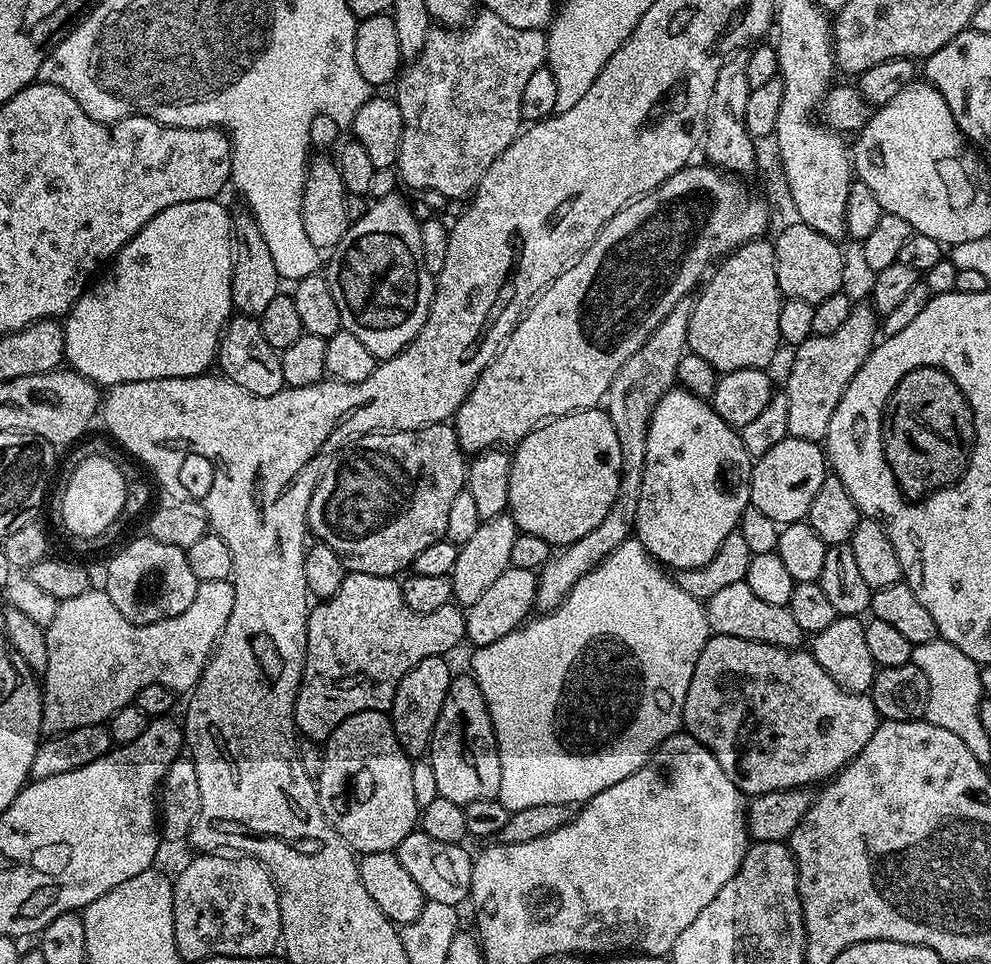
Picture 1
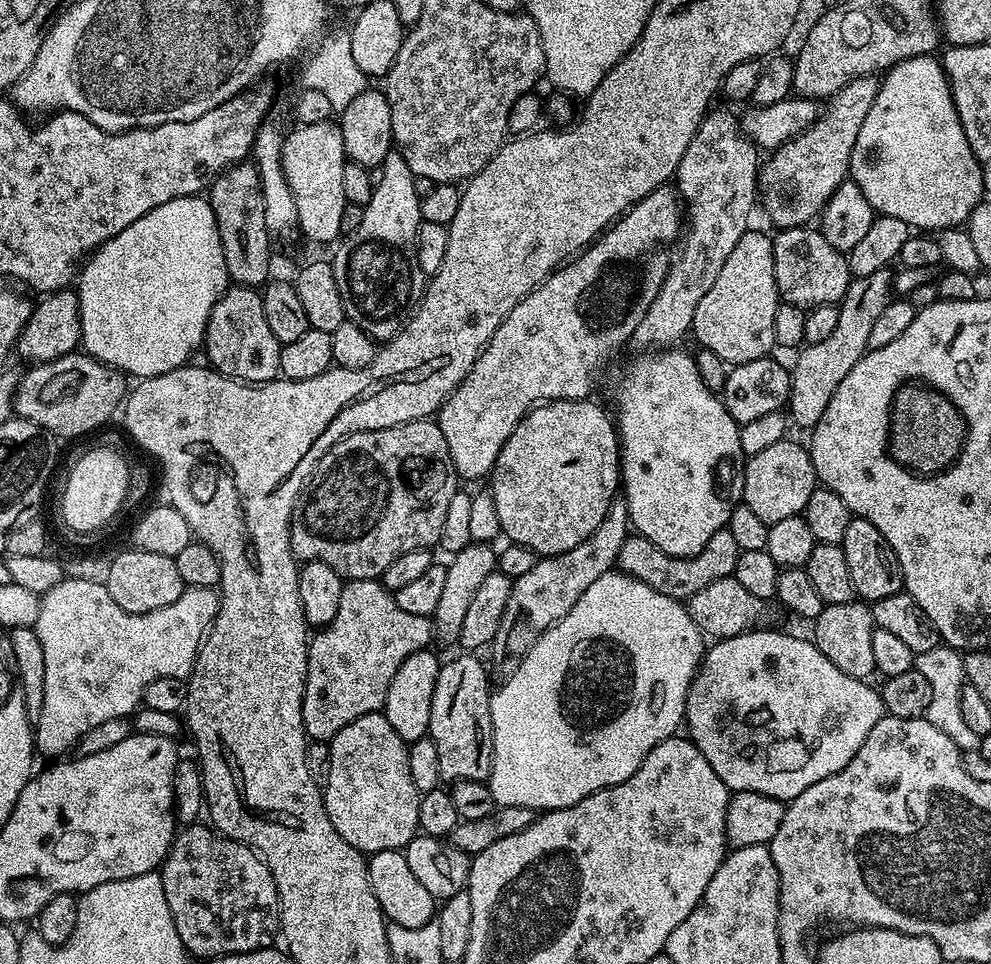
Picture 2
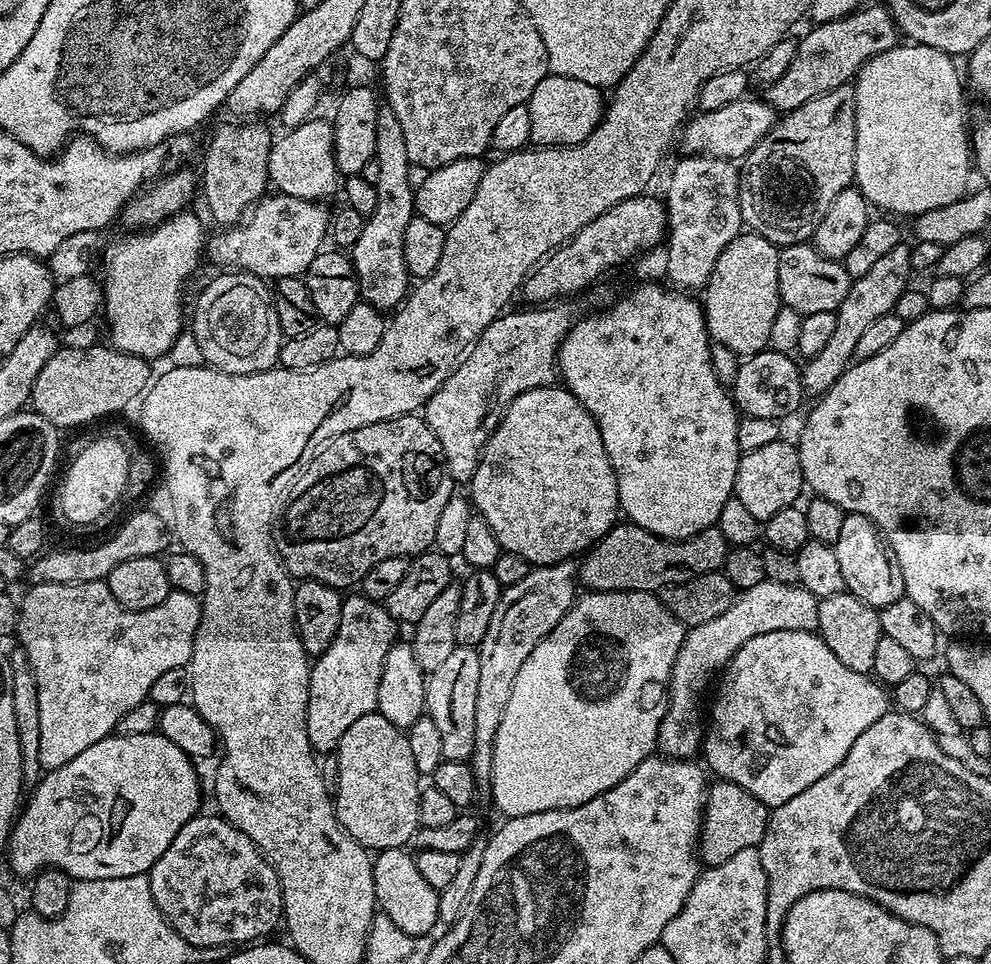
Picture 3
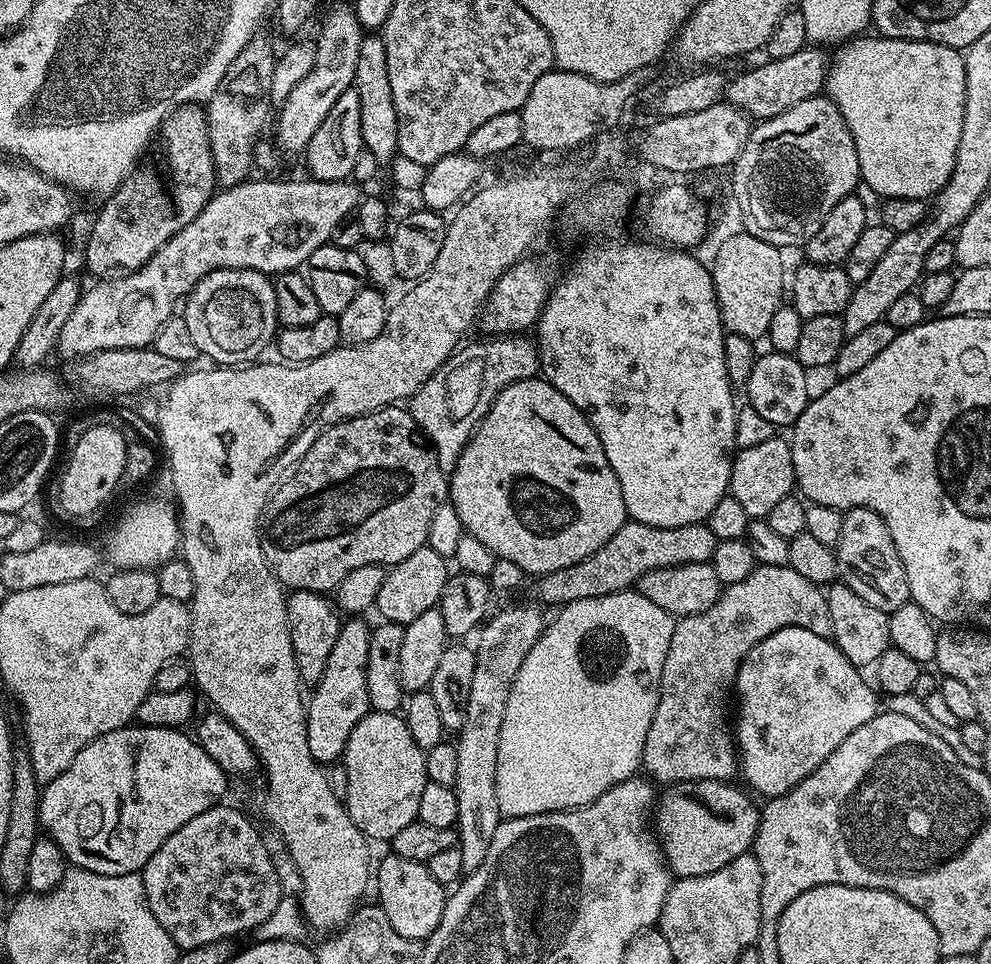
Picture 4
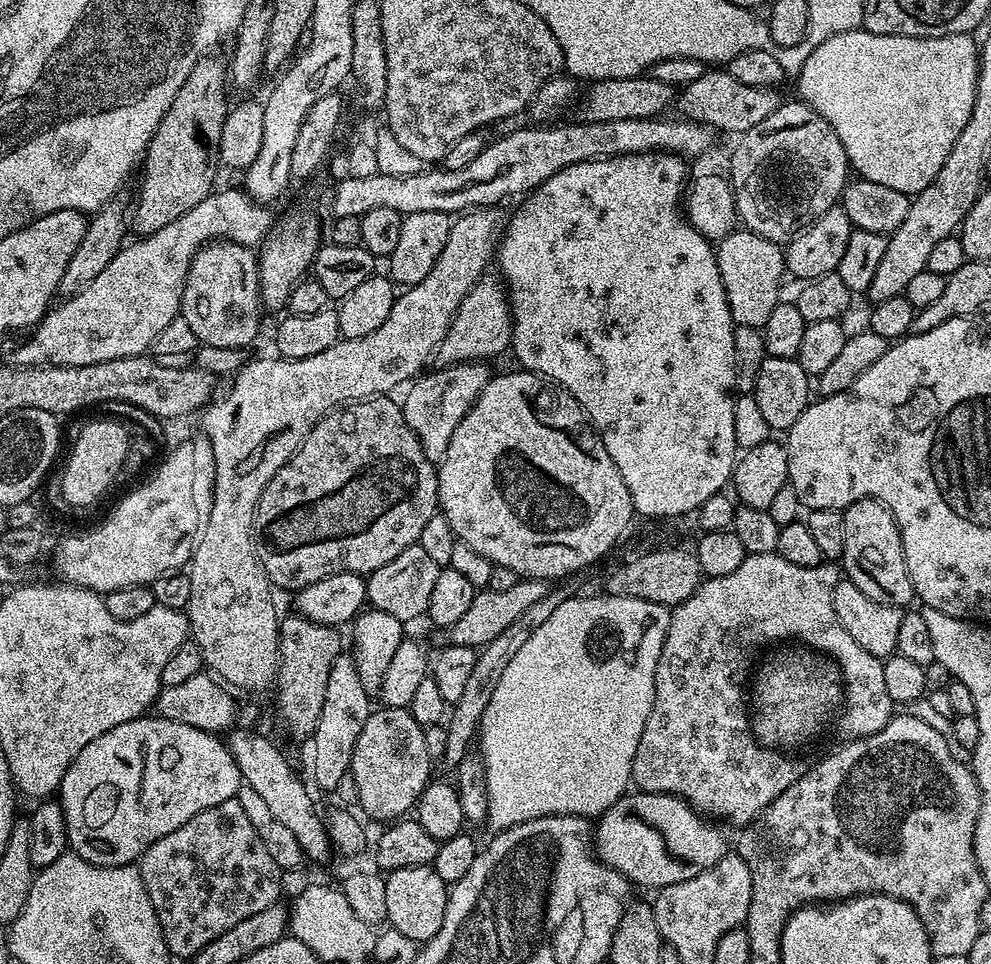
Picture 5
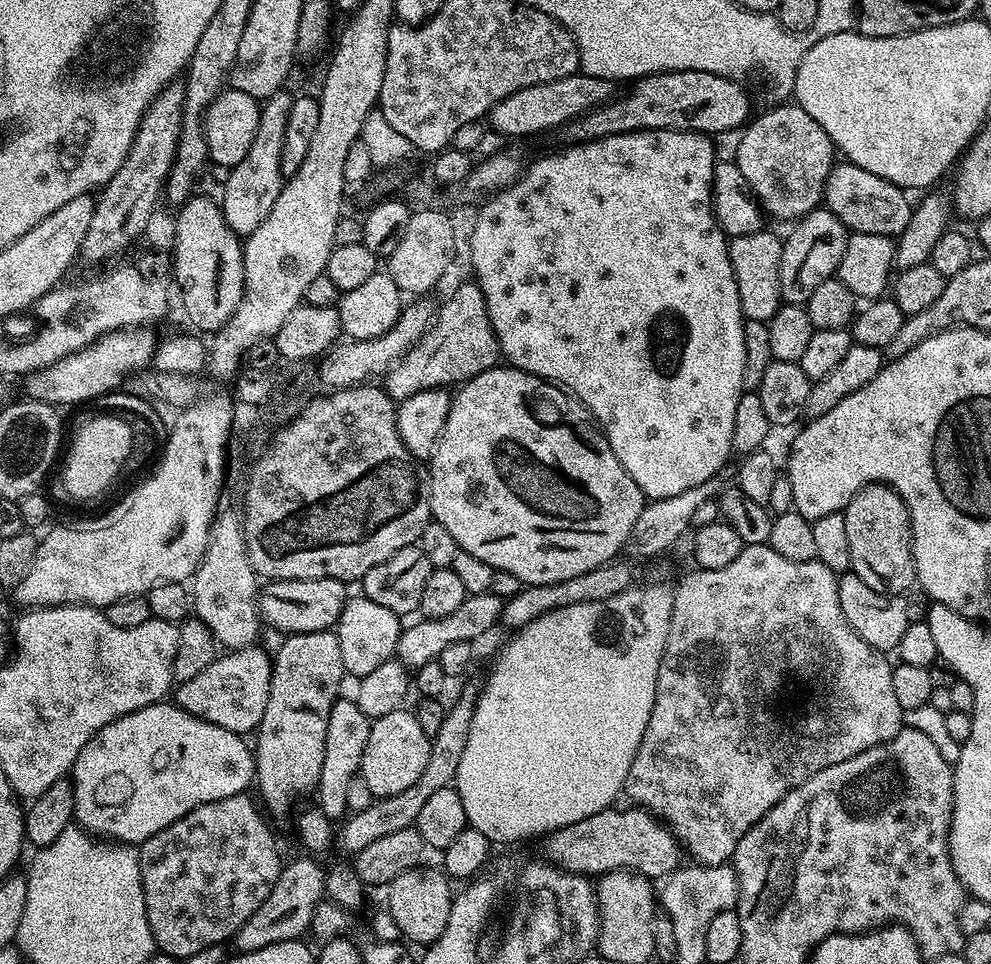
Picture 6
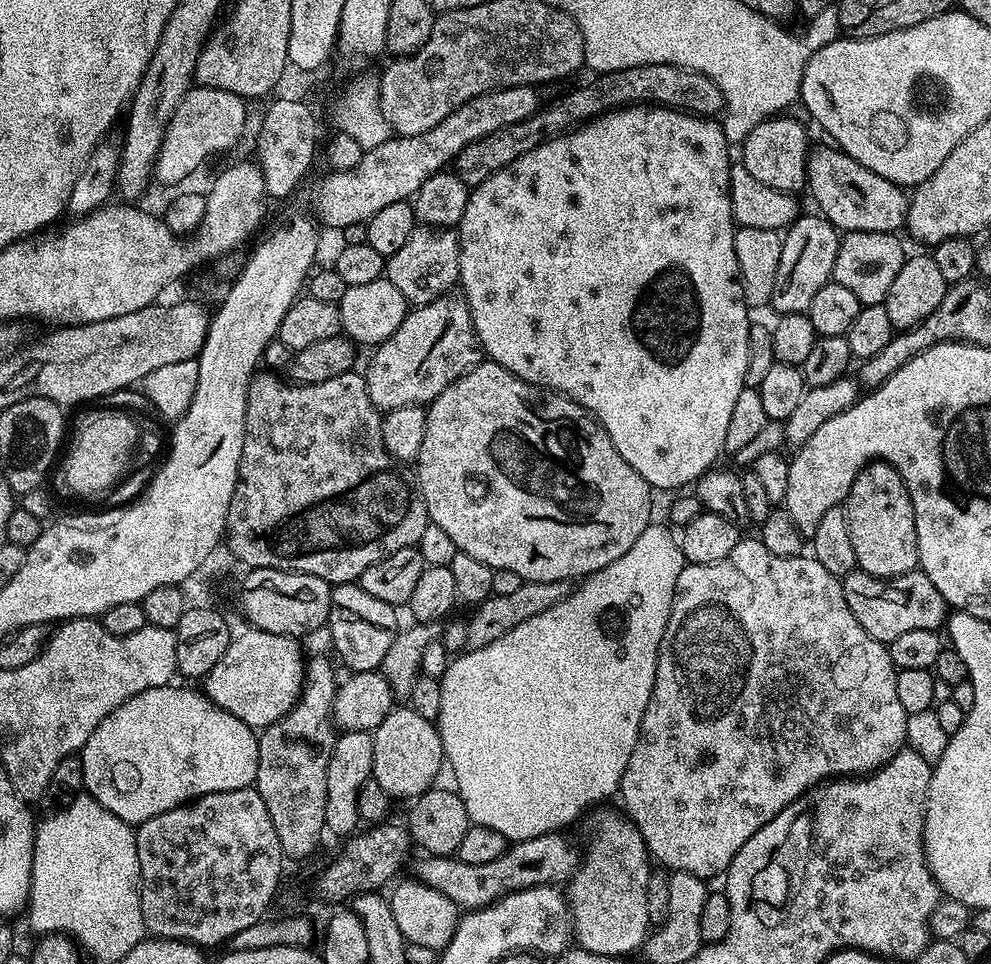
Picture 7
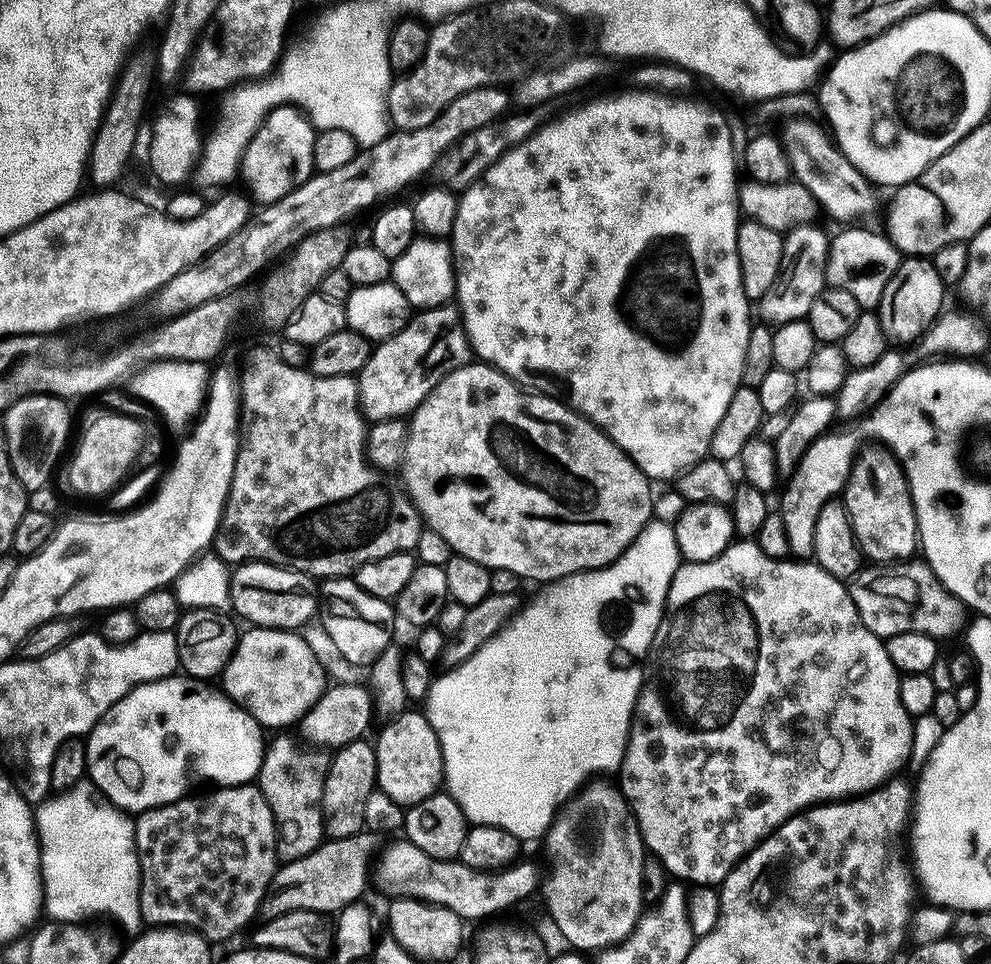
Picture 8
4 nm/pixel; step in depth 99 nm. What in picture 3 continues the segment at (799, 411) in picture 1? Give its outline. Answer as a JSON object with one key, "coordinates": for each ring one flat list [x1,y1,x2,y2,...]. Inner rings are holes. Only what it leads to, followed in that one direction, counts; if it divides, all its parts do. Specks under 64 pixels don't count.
{"coordinates":[[901,242,890,250,890,254,883,256,867,274,855,277,846,298,842,298,842,306,836,314,836,326,834,335,830,338,830,343,821,351,821,353,812,356,807,363,803,365,800,377,804,383,805,393,823,394,842,378,842,374,853,363,852,355,854,346,857,345,862,333,873,324,882,314,895,309,898,298,910,287,908,280,914,276,912,267,912,249,907,243]]}

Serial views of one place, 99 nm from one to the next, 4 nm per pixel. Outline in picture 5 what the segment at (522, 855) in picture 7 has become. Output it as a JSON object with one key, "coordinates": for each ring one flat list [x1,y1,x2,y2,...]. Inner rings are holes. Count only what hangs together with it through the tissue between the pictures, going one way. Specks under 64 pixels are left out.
{"coordinates":[[629,791,620,795,618,802,607,805,594,824,594,851,603,864,618,870,633,885,659,890,686,882,717,864,721,858,729,855,728,836,715,819,696,811,695,808,670,794,657,792]]}

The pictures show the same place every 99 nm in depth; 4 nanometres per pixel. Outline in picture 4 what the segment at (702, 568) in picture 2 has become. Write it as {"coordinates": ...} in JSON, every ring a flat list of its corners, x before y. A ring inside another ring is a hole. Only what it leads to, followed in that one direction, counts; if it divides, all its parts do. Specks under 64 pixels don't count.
{"coordinates":[[629,518,616,531,614,538,602,542,602,546,598,546,594,554,582,558,582,562,574,562,574,566,562,566,562,570,554,570,539,577,535,581,535,599,563,606,570,602,578,602,582,598,602,598,606,594,626,592,639,582,642,574,650,574,650,570,662,570,666,566,709,563,716,549,716,541,706,522,663,528]]}

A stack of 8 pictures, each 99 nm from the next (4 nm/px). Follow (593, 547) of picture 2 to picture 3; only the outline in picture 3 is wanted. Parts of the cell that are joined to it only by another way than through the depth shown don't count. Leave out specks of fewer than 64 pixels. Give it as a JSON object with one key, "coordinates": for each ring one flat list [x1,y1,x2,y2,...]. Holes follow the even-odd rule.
{"coordinates":[[575,559,563,560,557,564,541,564,533,567,522,578,522,582,514,582,514,586,503,589,498,598,498,606,494,610,494,618,490,618,490,627,486,629,486,638,478,645,478,699,474,713,474,750,470,761,476,787,480,790,491,789,492,763,494,762,494,742,498,734,498,726,502,726,502,714,506,714,506,702,510,702,510,694,514,691,514,681,518,679,518,670,522,670,522,662,530,658,534,646,562,622,562,618,570,611,578,599,578,564]]}

